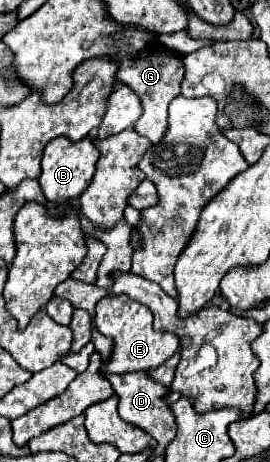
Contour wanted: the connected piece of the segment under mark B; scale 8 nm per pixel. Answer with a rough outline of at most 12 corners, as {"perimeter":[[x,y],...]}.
{"perimeter":[[55,137],[41,159],[47,201],[77,199],[95,173],[91,137]]}

